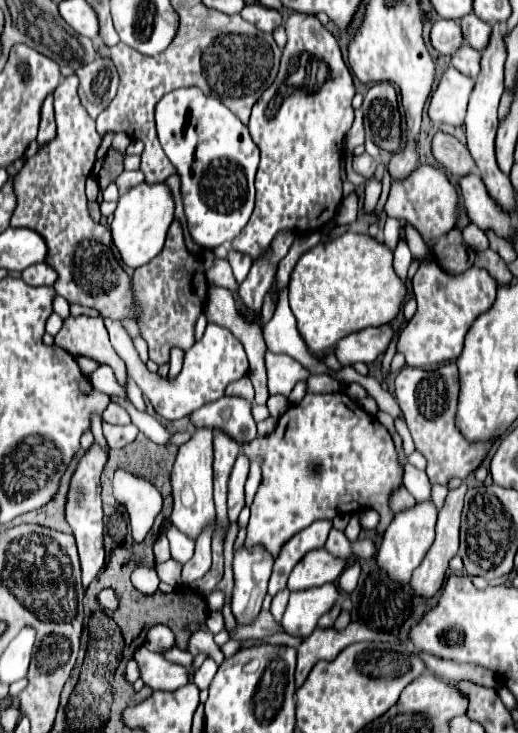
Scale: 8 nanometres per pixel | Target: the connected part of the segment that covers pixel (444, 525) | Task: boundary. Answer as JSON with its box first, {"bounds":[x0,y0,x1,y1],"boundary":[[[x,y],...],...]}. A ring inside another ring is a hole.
{"bounds":[410,486,466,598],"boundary":[[[460,486],[460,488],[454,488],[448,492],[446,502],[444,502],[442,510],[438,512],[440,524],[436,522],[436,540],[430,546],[430,550],[428,550],[426,558],[422,560],[422,564],[418,566],[418,570],[414,570],[410,586],[412,586],[414,594],[418,594],[422,598],[432,598],[442,588],[444,578],[446,578],[446,570],[448,570],[448,562],[458,552],[458,528],[460,528],[460,518],[462,518],[462,508],[464,508],[464,494],[466,494],[466,486]]]}

